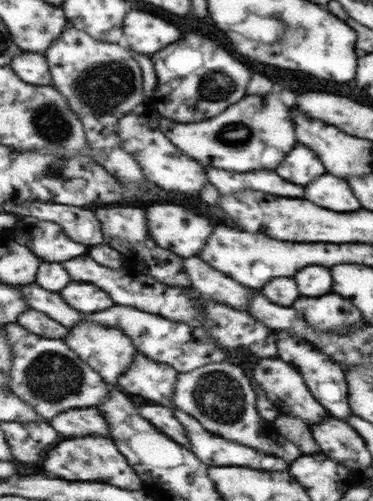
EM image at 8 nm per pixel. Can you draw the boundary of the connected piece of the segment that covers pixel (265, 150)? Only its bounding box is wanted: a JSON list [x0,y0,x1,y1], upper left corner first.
[162,95,296,173]

